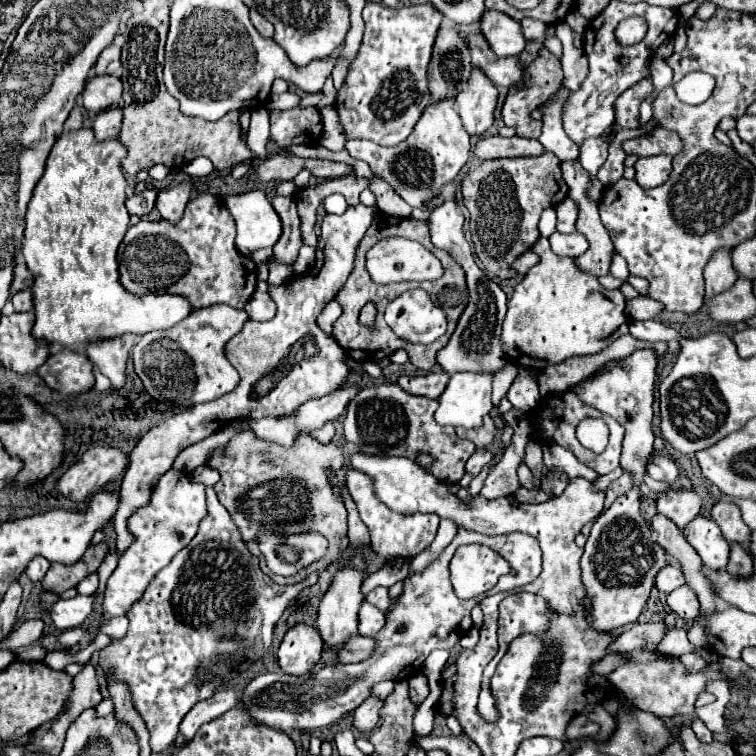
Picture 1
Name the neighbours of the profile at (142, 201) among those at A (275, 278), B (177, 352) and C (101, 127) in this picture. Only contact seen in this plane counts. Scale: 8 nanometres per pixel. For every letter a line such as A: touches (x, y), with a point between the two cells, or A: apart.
A: apart
B: apart
C: apart

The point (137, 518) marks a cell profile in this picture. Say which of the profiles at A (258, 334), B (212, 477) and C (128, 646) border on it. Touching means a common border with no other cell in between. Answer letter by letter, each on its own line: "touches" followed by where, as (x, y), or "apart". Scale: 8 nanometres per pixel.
A: touches (132, 538)
B: touches (196, 481)
C: touches (175, 554)

